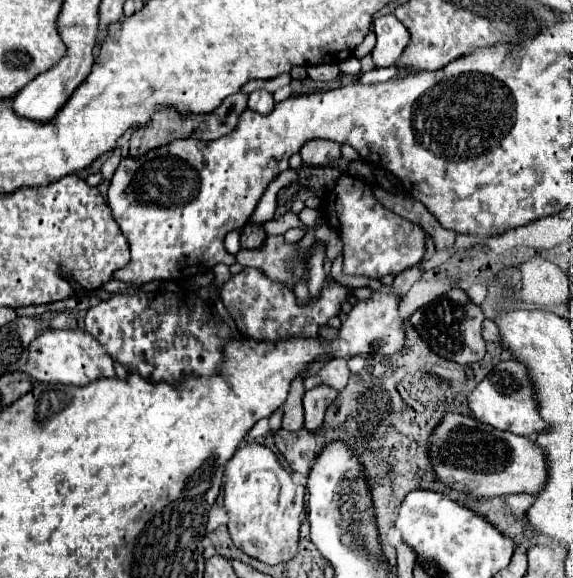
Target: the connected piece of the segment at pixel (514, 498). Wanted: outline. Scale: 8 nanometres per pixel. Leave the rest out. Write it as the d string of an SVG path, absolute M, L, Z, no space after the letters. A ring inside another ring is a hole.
M508 495L508 497L504 497L504 501L512 509L512 513L518 515L518 517L522 517L524 509L528 509L528 505L532 505L530 495Z

